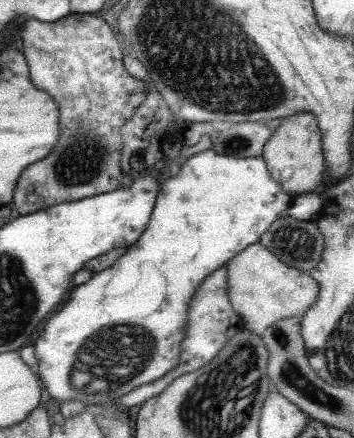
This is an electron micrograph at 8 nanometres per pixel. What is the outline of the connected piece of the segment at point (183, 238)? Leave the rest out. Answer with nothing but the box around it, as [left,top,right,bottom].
[34,149,294,410]

